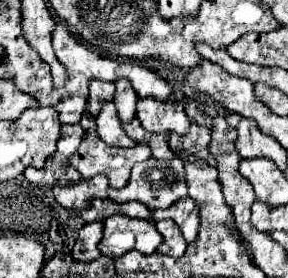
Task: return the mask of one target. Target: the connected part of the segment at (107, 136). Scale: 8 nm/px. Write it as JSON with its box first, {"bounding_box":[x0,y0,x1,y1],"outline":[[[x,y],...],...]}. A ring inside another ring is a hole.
{"bounding_box":[95,102,137,148],"outline":[[[107,102],[103,108],[101,108],[101,114],[95,118],[95,124],[97,124],[97,134],[101,136],[101,140],[105,140],[109,146],[117,146],[117,148],[131,148],[135,146],[137,142],[131,140],[123,126],[121,126],[121,120],[117,116],[117,110],[111,102]]]}

